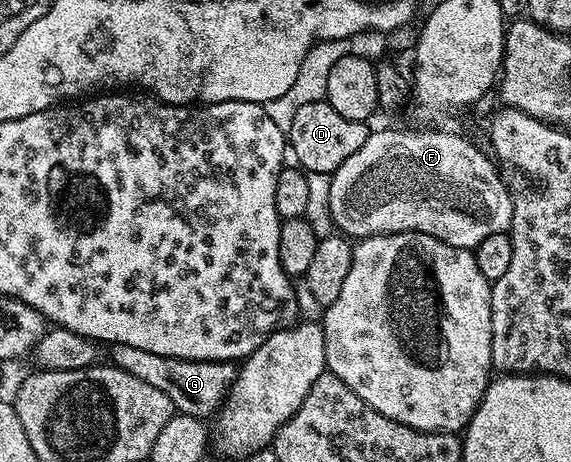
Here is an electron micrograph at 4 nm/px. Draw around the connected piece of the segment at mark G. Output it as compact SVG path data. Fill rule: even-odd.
M123 344L109 345L108 360L113 367L132 374L132 378L140 378L140 382L148 382L148 386L162 391L181 415L199 418L213 417L217 413L230 393L236 375L235 365L230 362L168 358L164 354L152 354L149 350L139 350L137 346Z

